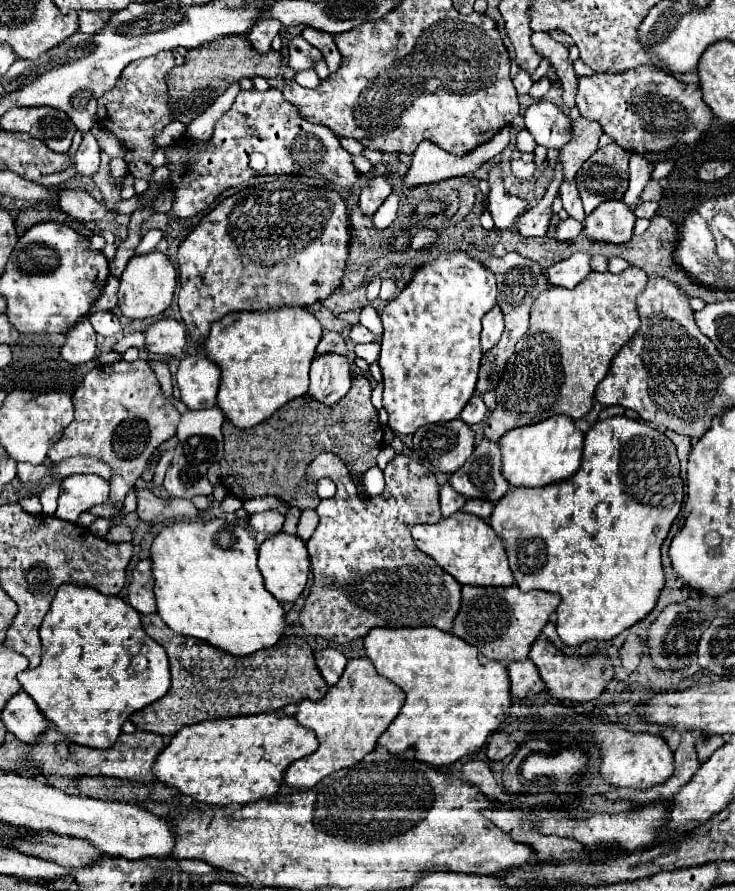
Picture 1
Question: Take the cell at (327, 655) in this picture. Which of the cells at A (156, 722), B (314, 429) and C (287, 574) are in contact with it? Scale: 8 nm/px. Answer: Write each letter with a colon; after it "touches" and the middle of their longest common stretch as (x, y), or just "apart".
A: touches (319, 669)
B: apart
C: apart

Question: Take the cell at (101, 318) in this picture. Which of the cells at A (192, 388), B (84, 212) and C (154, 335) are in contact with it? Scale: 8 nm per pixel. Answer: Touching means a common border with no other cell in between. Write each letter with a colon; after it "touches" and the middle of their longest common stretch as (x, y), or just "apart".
A: apart
B: apart
C: apart

